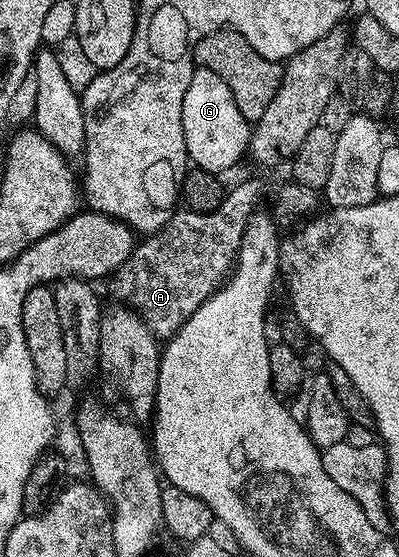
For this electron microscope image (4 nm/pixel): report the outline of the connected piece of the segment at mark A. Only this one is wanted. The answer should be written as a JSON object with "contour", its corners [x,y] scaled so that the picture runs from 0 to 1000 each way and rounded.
{"contour":[[[614,325],[596,339],[576,338],[554,373],[524,384],[494,384],[476,379],[436,381],[426,397],[396,418],[376,418],[363,433],[336,445],[326,461],[278,492],[283,526],[306,549],[336,555],[368,580],[383,603],[421,609],[444,596],[446,587],[516,537],[554,517],[586,481],[594,456],[614,429],[614,409],[627,390],[647,381],[654,361],[654,332],[644,325]]]}

